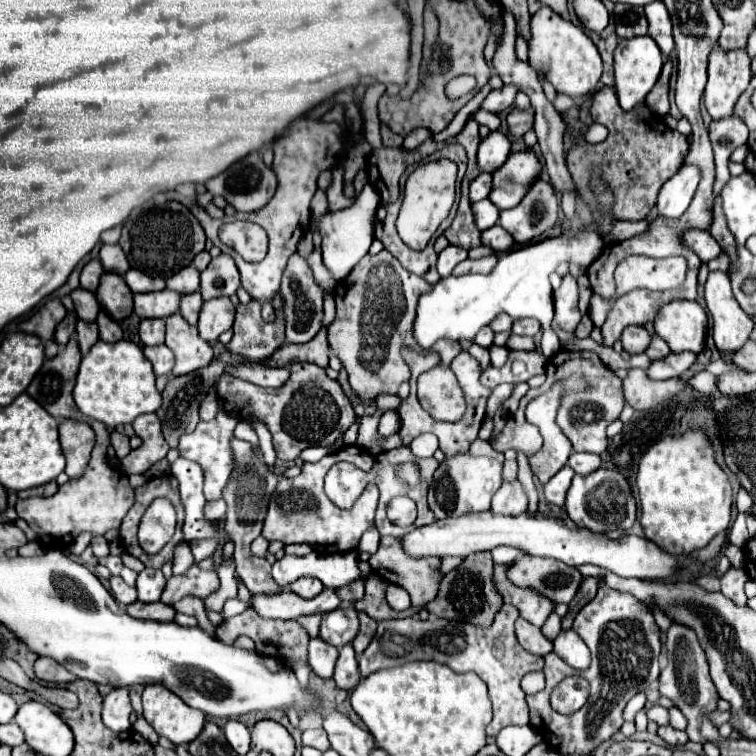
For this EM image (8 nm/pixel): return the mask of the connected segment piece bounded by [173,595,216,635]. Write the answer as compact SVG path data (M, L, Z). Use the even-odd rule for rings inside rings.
M188 595L183 597L178 603L173 605L174 609L178 613L184 613L186 615L192 615L198 619L198 625L208 631L208 635L214 635L214 625L208 621L206 617L206 611L204 611L204 601L198 597Z

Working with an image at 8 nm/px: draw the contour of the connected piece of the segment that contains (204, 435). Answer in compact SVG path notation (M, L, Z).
M220 409L212 421L200 421L192 433L180 437L180 445L178 445L180 455L184 459L196 461L204 469L204 497L208 501L220 499L222 489L226 487L226 481L230 477L232 461L234 461L234 455L230 449L230 439L234 437L236 425L238 425L238 419L234 419L234 415L226 415L226 411Z

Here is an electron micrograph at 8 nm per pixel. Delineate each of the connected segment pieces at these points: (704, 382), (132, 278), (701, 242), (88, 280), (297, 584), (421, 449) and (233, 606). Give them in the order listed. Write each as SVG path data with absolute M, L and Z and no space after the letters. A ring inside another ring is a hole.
M702 371L702 373L694 375L694 379L690 379L688 383L700 393L714 393L718 389L718 377L712 375L710 371Z
M130 269L126 275L124 275L128 287L132 289L132 293L150 293L150 291L162 291L166 287L166 283L162 279L154 279L154 277L148 277L144 275L142 271L138 269Z
M686 231L684 233L684 243L688 247L692 247L700 259L704 259L706 263L710 259L716 259L722 253L722 247L718 245L718 241L708 233L708 231Z
M92 259L90 263L84 265L82 275L80 275L80 287L88 289L88 291L96 291L100 285L100 277L104 273L104 267L100 263L100 259Z
M302 577L302 579L296 579L296 581L290 585L290 589L292 589L296 595L304 597L304 599L312 599L312 597L316 597L316 595L324 589L324 585L318 583L318 579L314 579L314 577Z
M430 433L426 435L418 435L412 443L410 443L410 449L416 457L432 457L434 451L438 449L438 439Z
M228 599L224 603L224 609L222 609L222 617L224 619L230 619L232 615L238 615L242 611L248 609L248 601L240 601L240 599Z

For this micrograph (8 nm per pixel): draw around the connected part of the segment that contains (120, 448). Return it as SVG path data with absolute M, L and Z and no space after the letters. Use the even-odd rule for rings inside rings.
M112 433L112 447L114 447L114 451L116 451L116 457L118 459L122 459L122 457L126 457L128 453L130 453L130 443L128 443L128 437L126 435L122 435L122 433Z

